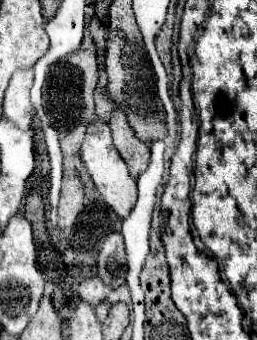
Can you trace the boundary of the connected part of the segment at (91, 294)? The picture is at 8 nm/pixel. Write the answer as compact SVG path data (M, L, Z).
M89 278L79 286L79 298L91 306L101 304L105 296L107 296L107 288L101 282L101 278Z

